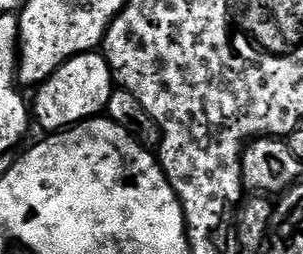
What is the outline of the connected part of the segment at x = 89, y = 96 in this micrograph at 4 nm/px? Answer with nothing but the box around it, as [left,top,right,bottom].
[34,52,112,134]

